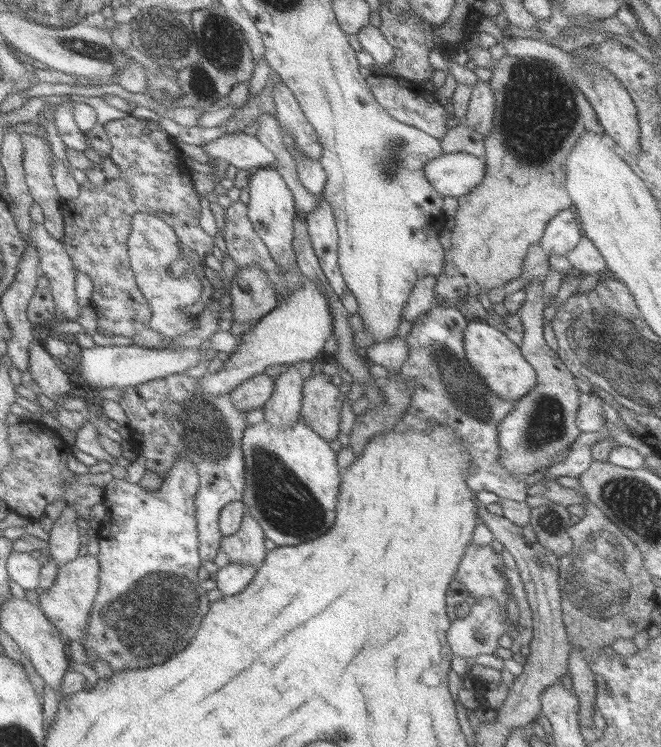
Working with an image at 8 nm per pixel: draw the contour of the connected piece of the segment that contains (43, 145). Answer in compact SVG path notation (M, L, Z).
M22 134L20 141L22 142L23 149L22 165L25 170L25 184L27 185L30 197L44 211L44 222L42 222L42 225L46 228L46 232L52 238L60 241L60 238L64 236L64 217L62 217L60 209L62 198L57 194L53 180L53 156L51 156L51 148L47 144L46 136Z

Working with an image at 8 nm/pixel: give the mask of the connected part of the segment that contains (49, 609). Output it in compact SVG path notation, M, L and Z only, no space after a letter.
M78 555L74 560L58 567L56 581L49 590L39 593L38 604L45 618L71 641L82 641L85 636L95 596L98 595L98 560L94 556Z

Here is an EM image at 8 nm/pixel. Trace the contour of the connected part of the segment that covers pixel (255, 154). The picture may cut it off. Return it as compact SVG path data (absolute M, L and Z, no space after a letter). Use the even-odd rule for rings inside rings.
M231 133L203 145L204 153L211 160L225 160L231 167L240 170L270 168L274 156L255 138L245 133Z

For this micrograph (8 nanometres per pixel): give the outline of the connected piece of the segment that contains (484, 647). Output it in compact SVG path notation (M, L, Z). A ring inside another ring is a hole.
M494 598L475 601L468 617L456 619L447 631L453 657L468 659L495 655L499 638L508 634L504 612L503 606Z

